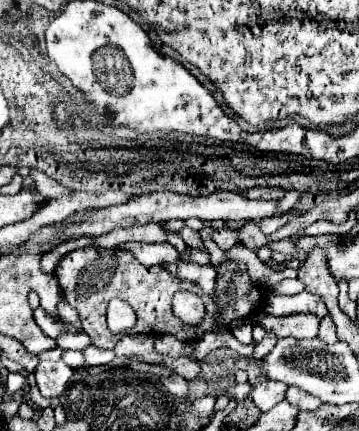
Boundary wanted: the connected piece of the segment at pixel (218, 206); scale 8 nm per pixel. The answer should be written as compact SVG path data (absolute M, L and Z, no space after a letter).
M216 190L210 196L182 196L182 194L174 194L174 192L154 192L130 199L126 204L120 206L110 206L110 208L102 208L102 210L92 210L88 214L88 218L82 222L82 226L78 226L76 230L72 230L72 234L68 234L62 240L70 240L70 238L80 238L80 236L98 236L104 232L110 232L118 226L132 226L132 224L146 224L146 222L166 222L172 218L180 218L180 220L188 220L188 218L200 218L200 220L262 220L262 218L272 218L276 216L280 202L268 202L268 200L248 200L242 194L236 192L222 192Z

